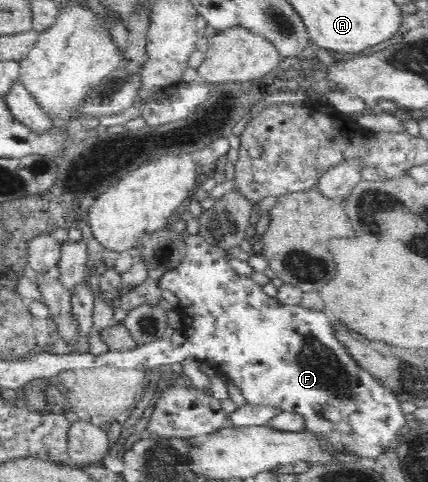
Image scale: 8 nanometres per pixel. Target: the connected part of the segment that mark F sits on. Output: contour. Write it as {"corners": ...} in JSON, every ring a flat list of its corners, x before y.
{"corners":[[186,234,185,238,185,258,183,258,183,261,181,261,176,269,167,271,162,275,161,279,159,279,159,288,173,292,181,304,180,309,184,319,183,335,186,337,183,345,181,345,179,349,175,349,175,347,163,347,163,341,159,339,159,341,152,341,151,343,137,346,130,350,109,351,109,353,106,352,105,355,97,354,97,357,93,357,93,361,97,361,97,365,113,365,113,367,117,367,117,369,139,369,139,371,145,371,145,369,155,369,155,367,159,367,159,365,179,363,179,361,183,361,187,359,187,357,193,357,193,359,197,359,199,362,206,363,217,372,221,371,223,374,229,376,229,380,241,390,241,393,245,396,249,405,267,405,279,412,289,412,300,415,302,417,302,423,304,423,304,431,312,433,314,439,316,439,322,447,326,447,328,451,333,451,332,455,343,455,344,458,352,459,356,457,357,460,377,459,377,457,392,449,394,446,393,441,395,437,397,437,397,433,399,433,401,427,406,424,400,401,395,398,392,392,389,392,389,389,383,388,377,378,373,377,368,371,361,369,361,367,352,360,347,350,341,345,341,342,337,341,333,335,332,317,328,313,306,309,300,304,295,306,280,304,277,298,268,297,263,292,263,287,256,284,251,278,238,275,237,271,229,265,225,250,209,244,198,234,193,236]]}

